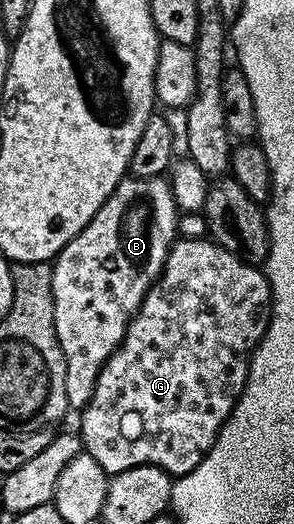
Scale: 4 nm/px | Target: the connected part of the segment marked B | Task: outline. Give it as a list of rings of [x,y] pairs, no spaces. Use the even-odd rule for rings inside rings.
[[[124,176],[117,184],[117,188],[113,188],[111,195],[105,200],[105,204],[101,204],[101,208],[93,216],[93,220],[89,220],[87,227],[73,240],[69,240],[69,244],[65,244],[62,252],[54,258],[51,266],[51,275],[53,276],[53,284],[51,285],[53,288],[53,324],[57,332],[57,340],[61,344],[61,352],[65,356],[65,396],[67,397],[68,407],[72,411],[82,411],[83,407],[89,404],[101,368],[109,360],[111,353],[121,344],[121,340],[127,331],[127,326],[131,323],[131,318],[139,311],[139,305],[143,303],[145,295],[151,291],[152,284],[159,279],[159,273],[163,270],[167,254],[171,250],[171,244],[177,238],[175,229],[179,226],[179,218],[181,219],[181,211],[175,205],[171,184],[166,177],[132,178]]]

